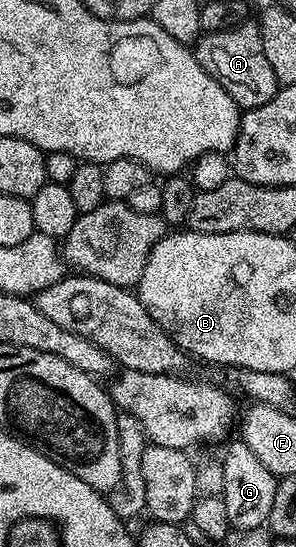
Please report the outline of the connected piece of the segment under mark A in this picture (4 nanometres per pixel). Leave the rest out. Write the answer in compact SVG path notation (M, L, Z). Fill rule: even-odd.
M248 19L243 25L199 37L192 52L200 67L204 67L204 71L208 71L208 75L212 75L212 79L216 79L216 83L220 83L224 91L228 91L230 98L238 104L239 110L260 107L278 94L280 84L267 56L264 55L261 27L253 20Z

